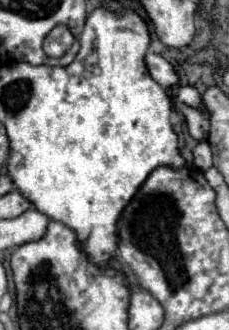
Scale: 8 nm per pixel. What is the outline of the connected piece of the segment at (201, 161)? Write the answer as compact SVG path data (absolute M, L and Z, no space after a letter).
M199 142L197 146L195 146L195 150L193 150L193 164L195 164L195 168L199 168L199 170L207 170L207 168L211 168L211 148L209 148L209 144L207 142Z

